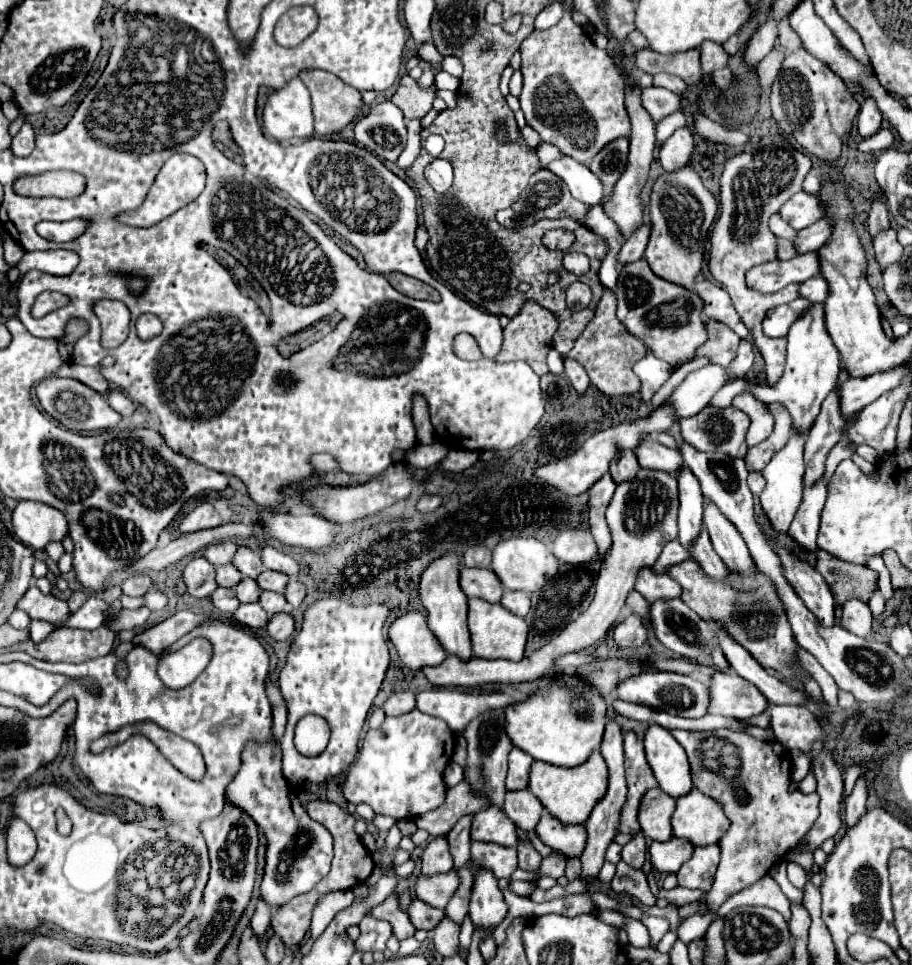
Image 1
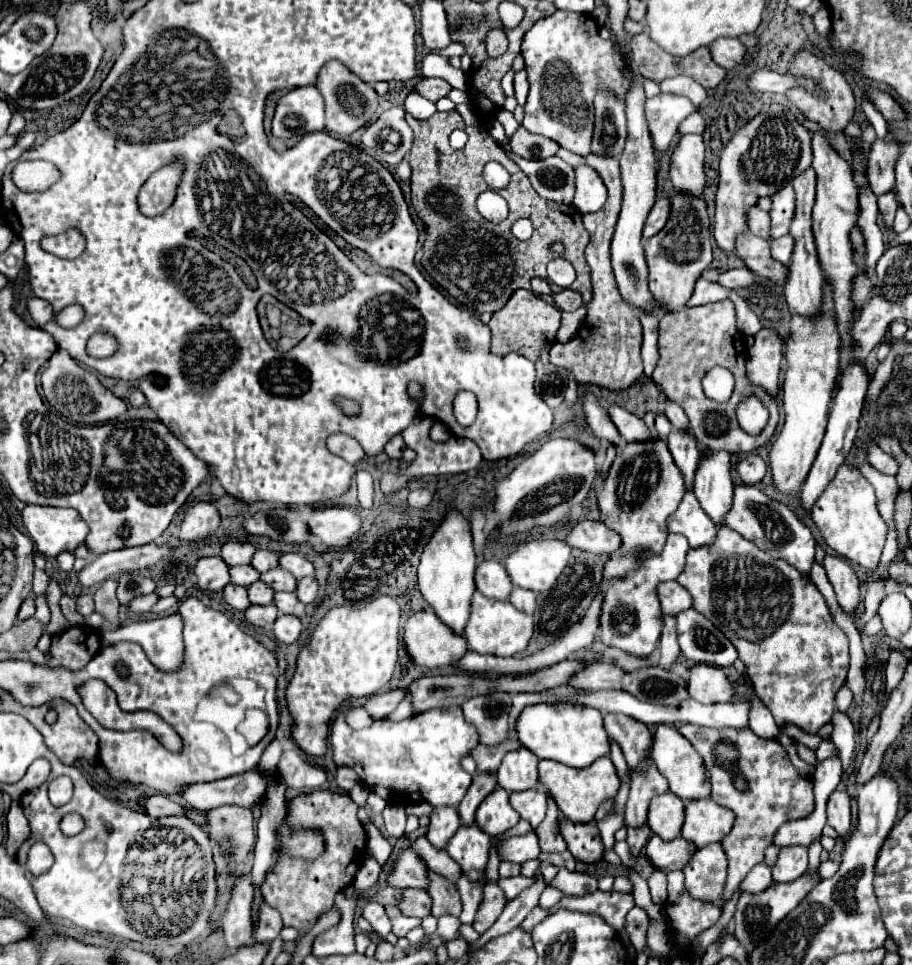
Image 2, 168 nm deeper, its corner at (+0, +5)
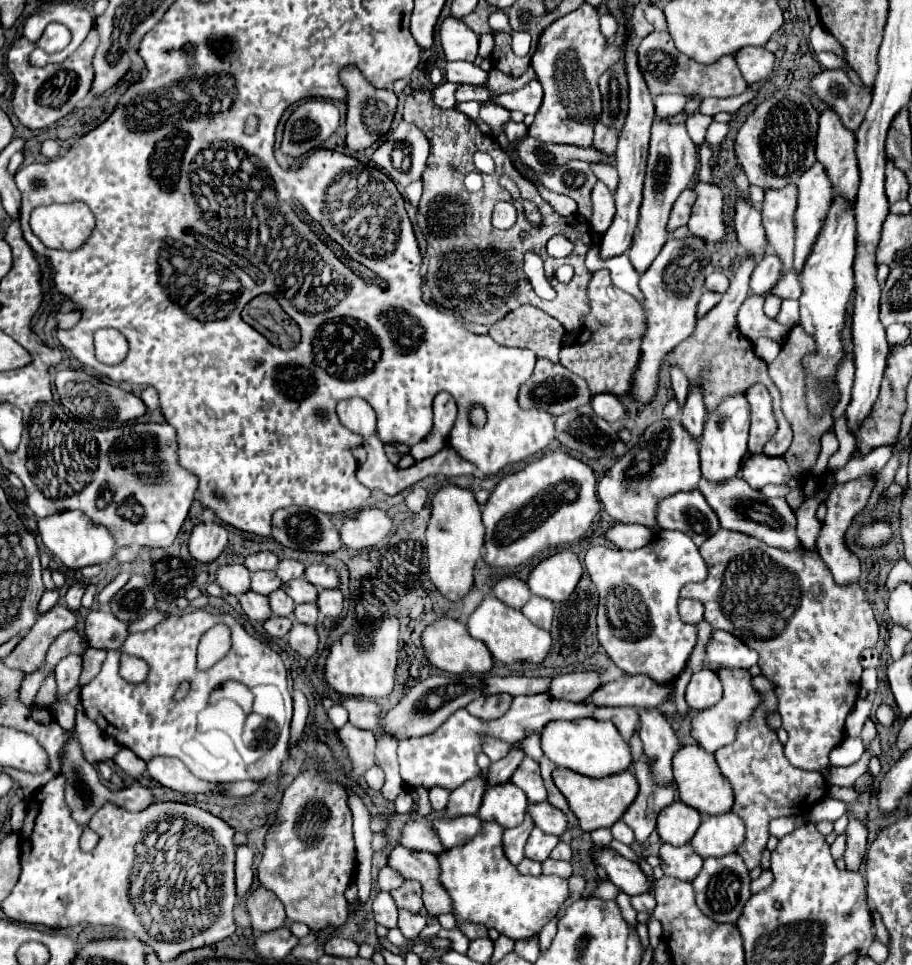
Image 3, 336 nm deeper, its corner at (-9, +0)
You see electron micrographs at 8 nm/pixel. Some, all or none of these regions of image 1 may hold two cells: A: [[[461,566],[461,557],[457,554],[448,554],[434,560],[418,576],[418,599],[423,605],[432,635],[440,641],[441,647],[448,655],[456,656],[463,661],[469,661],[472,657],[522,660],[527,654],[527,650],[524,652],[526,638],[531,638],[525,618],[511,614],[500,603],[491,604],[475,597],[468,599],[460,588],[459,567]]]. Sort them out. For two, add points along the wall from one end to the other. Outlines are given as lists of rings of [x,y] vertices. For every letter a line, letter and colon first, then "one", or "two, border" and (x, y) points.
A: two, border (468, 599), (466, 603), (466, 622), (473, 656)

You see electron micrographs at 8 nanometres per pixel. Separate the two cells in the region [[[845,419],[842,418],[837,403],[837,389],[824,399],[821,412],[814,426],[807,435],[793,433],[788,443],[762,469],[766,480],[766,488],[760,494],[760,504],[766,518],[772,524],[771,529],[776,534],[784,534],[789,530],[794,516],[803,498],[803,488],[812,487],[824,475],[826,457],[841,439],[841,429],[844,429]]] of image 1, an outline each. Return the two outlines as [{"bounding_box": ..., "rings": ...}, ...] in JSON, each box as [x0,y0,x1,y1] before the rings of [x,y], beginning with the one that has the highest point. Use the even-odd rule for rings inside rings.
[{"bounding_box":[803,389,845,487],"rings":[[[837,389],[824,399],[821,412],[814,426],[807,432],[803,449],[805,472],[803,486],[812,487],[824,475],[826,457],[841,439],[845,419],[842,418],[837,403]]]},{"bounding_box":[760,433,806,534],"rings":[[[793,433],[788,443],[779,452],[776,452],[772,460],[762,469],[762,475],[766,480],[766,488],[760,494],[760,504],[766,518],[772,524],[771,529],[776,534],[784,534],[789,530],[794,516],[800,507],[803,498],[803,476],[805,464],[803,460],[803,449],[805,446],[806,436]]]}]

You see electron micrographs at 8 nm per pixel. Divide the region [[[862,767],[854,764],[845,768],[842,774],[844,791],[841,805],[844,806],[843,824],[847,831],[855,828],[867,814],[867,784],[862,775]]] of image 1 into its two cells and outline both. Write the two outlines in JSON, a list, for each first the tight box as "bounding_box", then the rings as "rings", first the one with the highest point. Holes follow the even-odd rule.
[{"bounding_box":[841,764,862,805],"rings":[[[854,764],[851,767],[845,768],[845,771],[842,774],[843,784],[844,784],[844,791],[843,791],[843,798],[841,805],[845,805],[847,798],[849,798],[854,786],[855,782],[859,779],[862,775],[862,767]]]},{"bounding_box":[843,776,867,831],"rings":[[[863,776],[859,777],[844,805],[843,824],[847,831],[855,828],[860,819],[867,814],[867,790],[865,778]]]}]

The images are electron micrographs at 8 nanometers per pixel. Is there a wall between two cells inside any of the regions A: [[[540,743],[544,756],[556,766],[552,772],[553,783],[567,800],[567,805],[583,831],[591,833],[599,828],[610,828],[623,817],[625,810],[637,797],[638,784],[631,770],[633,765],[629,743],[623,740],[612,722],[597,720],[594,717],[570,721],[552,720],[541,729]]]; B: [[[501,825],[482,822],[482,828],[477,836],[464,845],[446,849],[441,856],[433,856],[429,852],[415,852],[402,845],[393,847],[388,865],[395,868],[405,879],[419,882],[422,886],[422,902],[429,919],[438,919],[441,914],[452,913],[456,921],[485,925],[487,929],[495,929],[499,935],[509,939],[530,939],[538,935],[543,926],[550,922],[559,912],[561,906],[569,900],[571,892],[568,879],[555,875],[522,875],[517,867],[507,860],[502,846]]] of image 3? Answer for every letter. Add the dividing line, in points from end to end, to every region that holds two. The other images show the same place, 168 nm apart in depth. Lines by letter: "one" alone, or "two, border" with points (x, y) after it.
A: two, border (556, 767), (567, 767), (590, 777), (602, 777), (621, 770), (630, 770)
B: two, border (437, 858), (437, 863), (440, 867), (440, 883), (451, 900), (452, 912)

